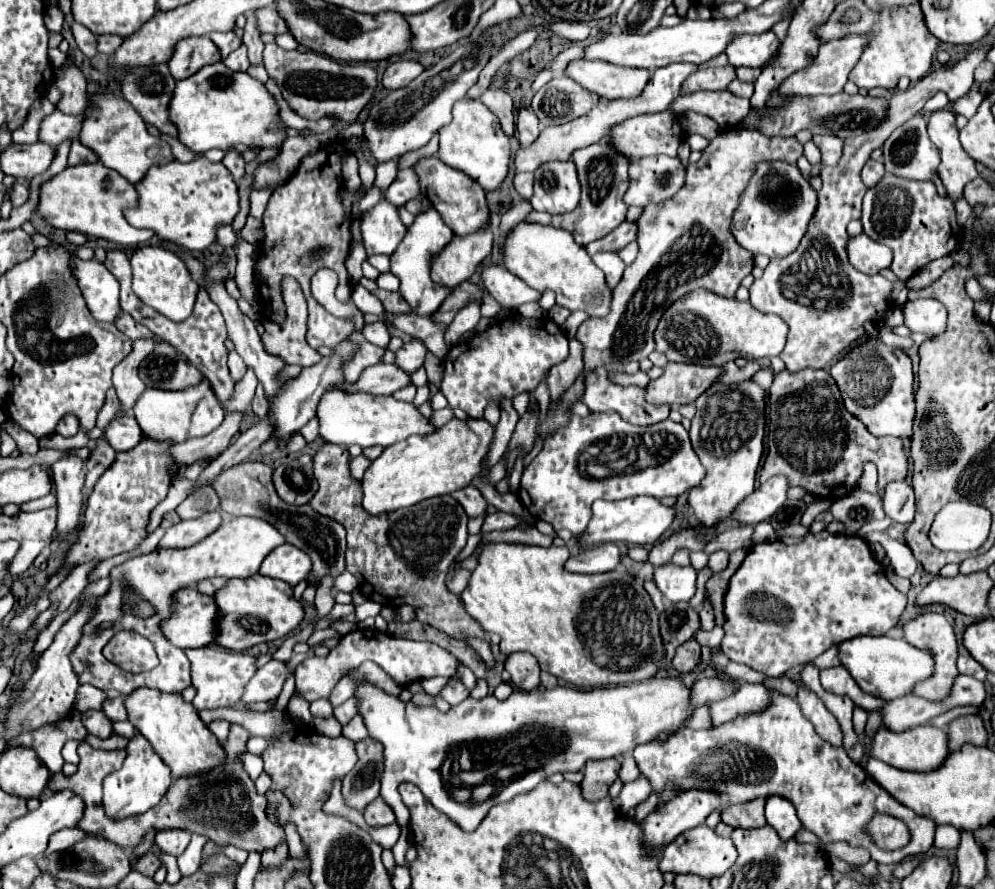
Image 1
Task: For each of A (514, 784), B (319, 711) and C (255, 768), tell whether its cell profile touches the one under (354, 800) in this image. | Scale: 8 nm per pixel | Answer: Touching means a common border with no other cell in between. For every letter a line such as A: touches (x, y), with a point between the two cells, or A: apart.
A: touches (383, 760)
B: apart
C: apart

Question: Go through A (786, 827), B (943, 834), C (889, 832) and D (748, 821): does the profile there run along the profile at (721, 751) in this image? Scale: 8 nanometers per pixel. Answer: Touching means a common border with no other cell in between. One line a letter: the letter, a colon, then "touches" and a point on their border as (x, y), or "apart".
A: touches (792, 803)
B: touches (933, 837)
C: touches (894, 817)
D: touches (747, 801)

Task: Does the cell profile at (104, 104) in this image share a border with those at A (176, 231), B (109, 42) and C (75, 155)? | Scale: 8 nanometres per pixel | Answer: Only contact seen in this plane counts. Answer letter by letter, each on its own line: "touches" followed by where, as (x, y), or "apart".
A: touches (145, 175)
B: apart
C: touches (90, 149)

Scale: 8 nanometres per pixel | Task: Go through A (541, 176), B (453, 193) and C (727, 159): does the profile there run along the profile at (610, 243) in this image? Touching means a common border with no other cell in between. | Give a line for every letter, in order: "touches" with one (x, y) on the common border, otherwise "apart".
A: apart
B: apart
C: touches (635, 231)

